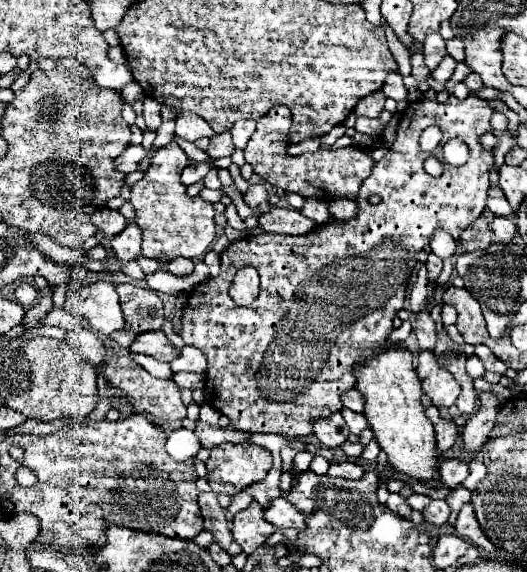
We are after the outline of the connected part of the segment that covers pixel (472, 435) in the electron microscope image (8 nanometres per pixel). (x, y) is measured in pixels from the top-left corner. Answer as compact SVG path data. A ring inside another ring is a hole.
M480 393L480 407L478 413L474 413L462 431L462 443L464 451L470 455L476 455L482 451L484 443L490 439L490 431L496 423L496 413L498 413L498 399L492 393Z

